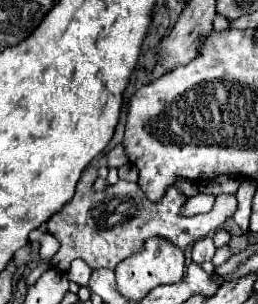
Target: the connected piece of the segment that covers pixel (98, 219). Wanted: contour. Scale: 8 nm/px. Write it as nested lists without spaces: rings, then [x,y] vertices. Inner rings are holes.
[[[81,181],[77,183],[77,191],[73,201],[55,217],[49,219],[47,231],[57,237],[61,243],[59,251],[49,261],[39,261],[37,267],[27,275],[25,283],[31,287],[35,281],[49,271],[51,267],[57,271],[67,271],[73,259],[83,259],[91,269],[115,269],[117,263],[131,257],[133,253],[139,253],[143,249],[143,243],[151,237],[161,237],[169,241],[171,245],[179,249],[187,249],[197,239],[207,237],[215,229],[219,229],[229,217],[233,217],[237,209],[237,199],[233,195],[219,195],[215,201],[215,207],[209,213],[195,215],[195,217],[181,217],[179,211],[185,205],[187,197],[179,189],[169,189],[159,205],[153,205],[145,201],[145,193],[141,193],[137,183],[119,181],[117,185],[105,189],[105,191],[93,191],[93,185],[89,185],[89,193],[81,193]]]

